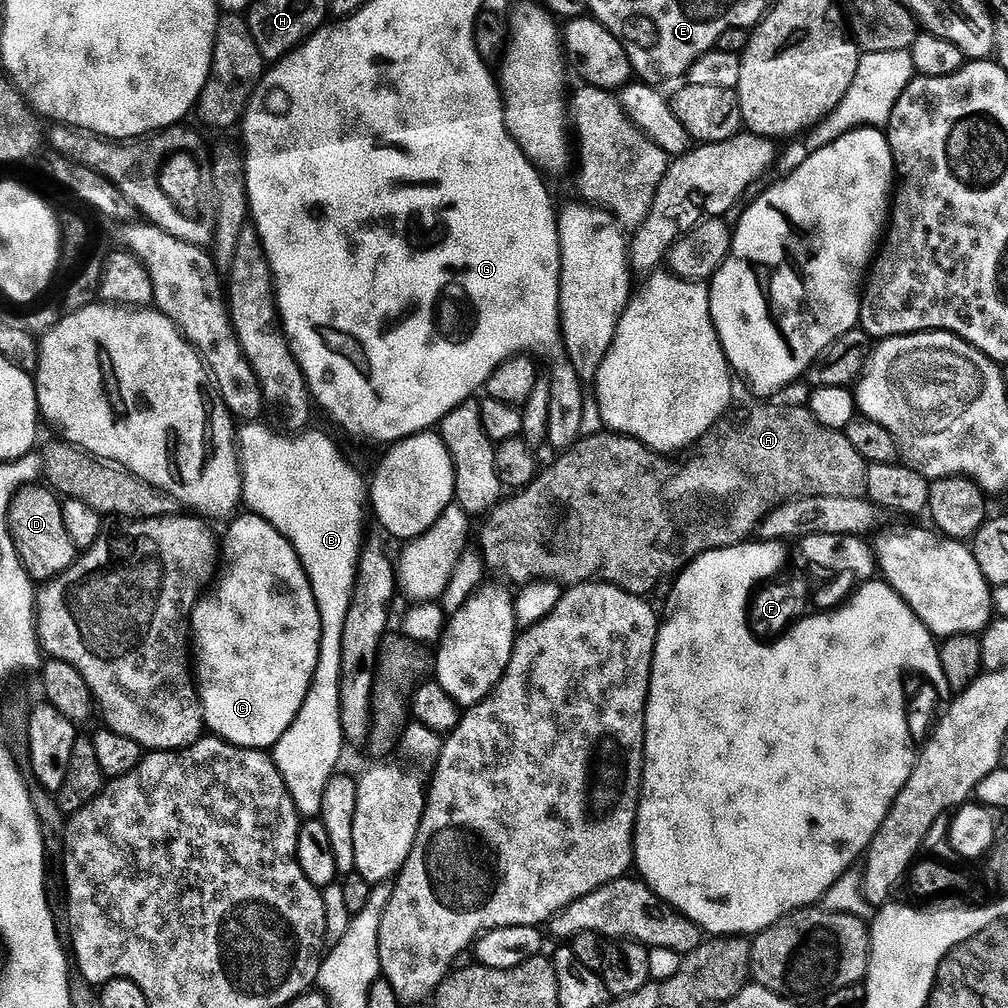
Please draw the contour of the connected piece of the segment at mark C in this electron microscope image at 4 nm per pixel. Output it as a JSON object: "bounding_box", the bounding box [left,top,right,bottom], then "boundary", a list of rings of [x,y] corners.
{"bounding_box":[190,514,323,750],"boundary":[[[255,514],[247,515],[237,515],[227,525],[227,527],[229,526],[228,533],[222,536],[222,571],[219,573],[211,591],[201,596],[200,601],[196,603],[195,608],[192,610],[190,636],[194,641],[194,679],[198,685],[200,705],[204,711],[204,722],[207,731],[213,736],[220,737],[227,744],[237,744],[240,748],[268,750],[279,742],[282,734],[286,734],[286,730],[294,722],[296,715],[302,710],[304,699],[310,690],[319,662],[323,626],[320,621],[320,611],[318,610],[318,602],[312,589],[312,583],[302,566],[300,555],[294,550],[294,546],[278,529],[270,526],[270,522],[266,522],[261,516]]]}

